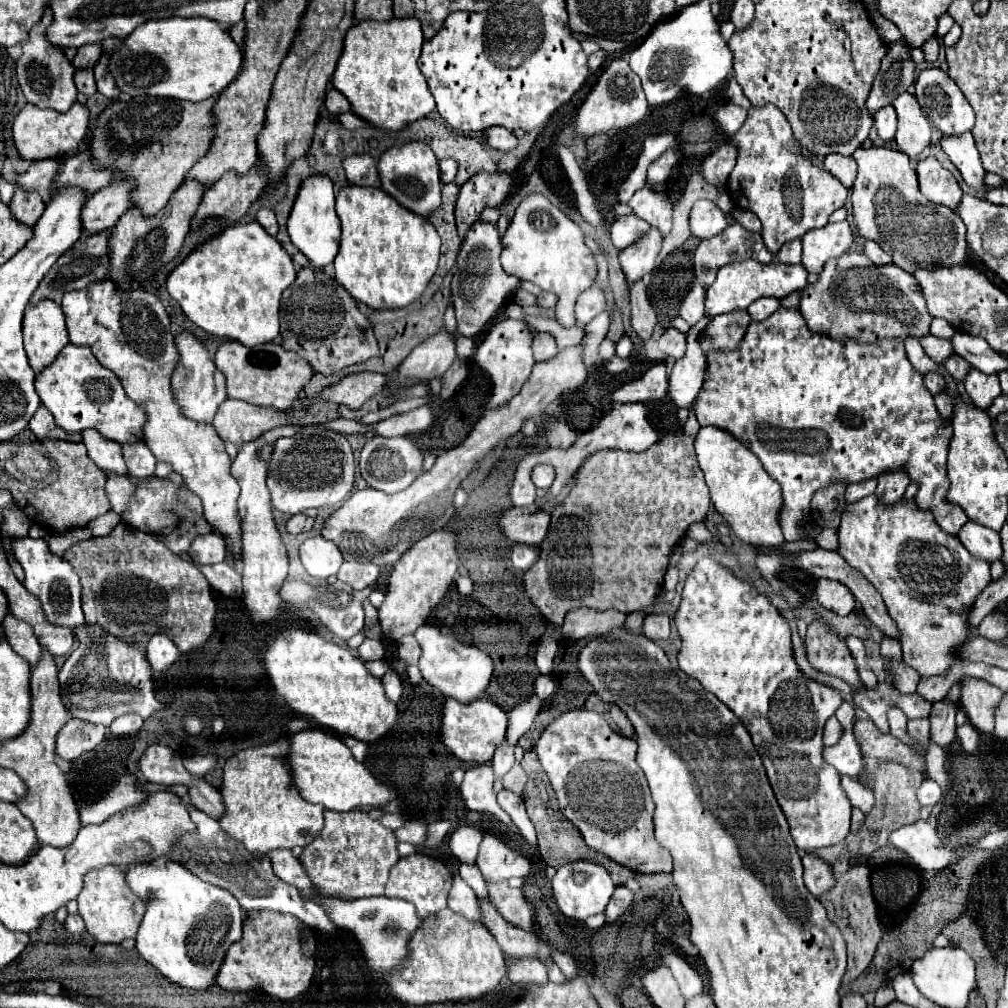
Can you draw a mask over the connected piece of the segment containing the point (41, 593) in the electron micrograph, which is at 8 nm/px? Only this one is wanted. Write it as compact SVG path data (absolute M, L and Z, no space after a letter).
M32 537L14 539L12 551L24 569L24 587L36 595L46 619L52 625L68 627L70 631L74 631L78 627L86 627L86 619L84 619L84 613L80 607L80 581L78 581L78 575L72 569L72 565L68 561L64 561L62 557L52 555L46 539L32 539Z

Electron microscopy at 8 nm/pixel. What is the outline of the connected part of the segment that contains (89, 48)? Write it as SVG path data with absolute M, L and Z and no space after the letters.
M86 45L86 49L78 49L72 65L74 69L92 69L100 59L100 55L102 55L100 45Z

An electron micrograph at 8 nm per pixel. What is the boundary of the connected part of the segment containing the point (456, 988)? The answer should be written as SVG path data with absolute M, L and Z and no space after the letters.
M442 909L422 921L408 941L408 959L394 971L386 973L394 997L410 1005L466 1001L480 998L486 991L498 987L506 975L502 949L490 931L450 909Z

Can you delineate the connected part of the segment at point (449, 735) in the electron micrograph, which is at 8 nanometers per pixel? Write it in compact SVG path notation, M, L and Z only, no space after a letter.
M446 699L442 705L442 723L438 729L440 743L452 751L458 759L470 763L488 763L494 755L494 749L506 737L506 713L488 699L476 699L470 703L460 703Z

